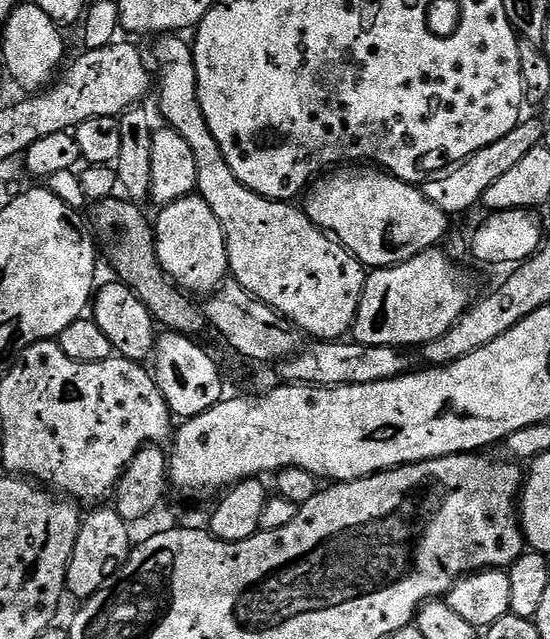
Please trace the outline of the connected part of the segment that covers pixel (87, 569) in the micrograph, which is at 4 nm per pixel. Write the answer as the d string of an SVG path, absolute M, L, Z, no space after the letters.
M104 504L93 514L85 513L80 523L78 540L74 540L74 552L68 565L67 593L79 600L93 598L99 592L101 586L115 578L120 567L126 564L126 560L132 555L134 541L130 524L118 516L118 512L111 505Z

